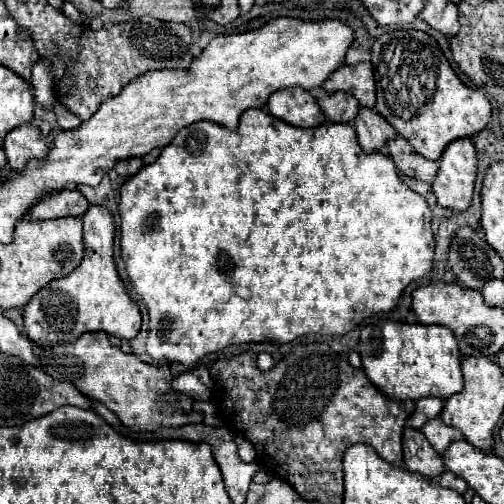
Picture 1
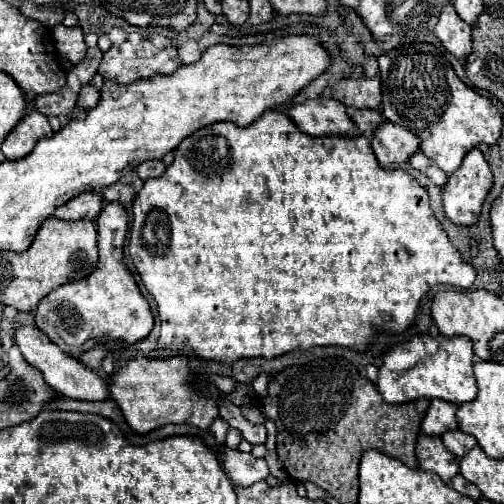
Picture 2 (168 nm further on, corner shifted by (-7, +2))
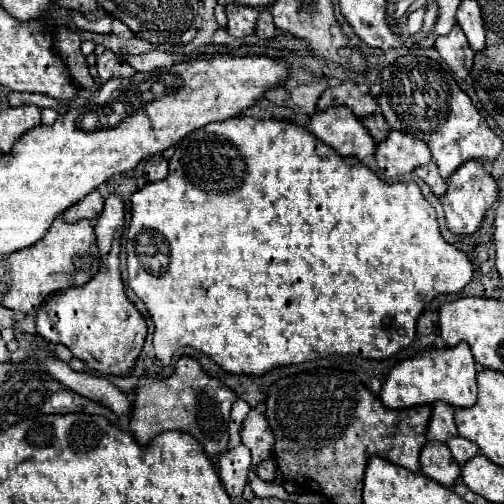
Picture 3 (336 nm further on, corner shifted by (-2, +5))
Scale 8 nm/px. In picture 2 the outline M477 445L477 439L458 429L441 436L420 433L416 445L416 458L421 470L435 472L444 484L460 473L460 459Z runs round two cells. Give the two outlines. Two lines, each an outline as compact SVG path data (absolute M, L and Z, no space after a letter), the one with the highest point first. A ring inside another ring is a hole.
M460 429L445 432L445 434L440 437L444 446L447 447L454 456L458 456L458 459L467 455L467 452L470 452L470 450L477 445L477 439L475 437Z
M420 433L416 445L416 458L421 470L435 472L444 484L450 485L452 478L460 473L460 459L444 446L440 436Z

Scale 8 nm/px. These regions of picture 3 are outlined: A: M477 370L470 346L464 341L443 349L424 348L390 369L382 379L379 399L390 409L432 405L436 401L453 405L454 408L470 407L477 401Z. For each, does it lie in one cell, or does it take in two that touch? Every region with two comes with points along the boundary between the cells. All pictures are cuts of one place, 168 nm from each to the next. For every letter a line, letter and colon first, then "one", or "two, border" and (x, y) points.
A: one

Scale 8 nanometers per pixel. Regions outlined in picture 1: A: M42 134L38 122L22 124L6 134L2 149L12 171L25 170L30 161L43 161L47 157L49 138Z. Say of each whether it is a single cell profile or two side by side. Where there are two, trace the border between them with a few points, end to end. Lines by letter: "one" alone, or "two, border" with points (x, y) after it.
A: one

